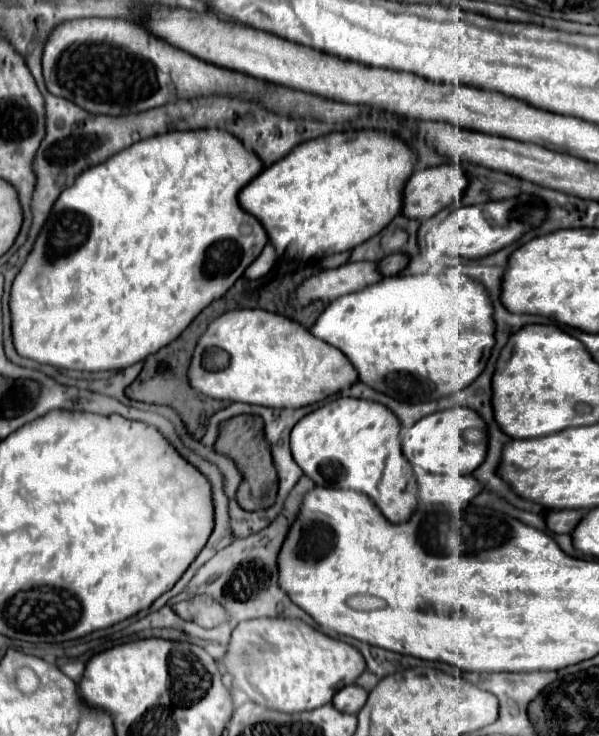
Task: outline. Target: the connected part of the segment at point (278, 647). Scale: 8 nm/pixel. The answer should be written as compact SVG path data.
M250 619L242 621L234 631L232 639L228 645L228 651L222 659L222 665L226 671L232 675L232 685L234 689L244 691L250 701L272 709L272 711L282 711L282 713L302 713L302 711L312 711L316 707L322 707L332 701L334 693L344 687L352 685L364 671L366 661L364 657L348 643L336 641L304 621L298 619Z

